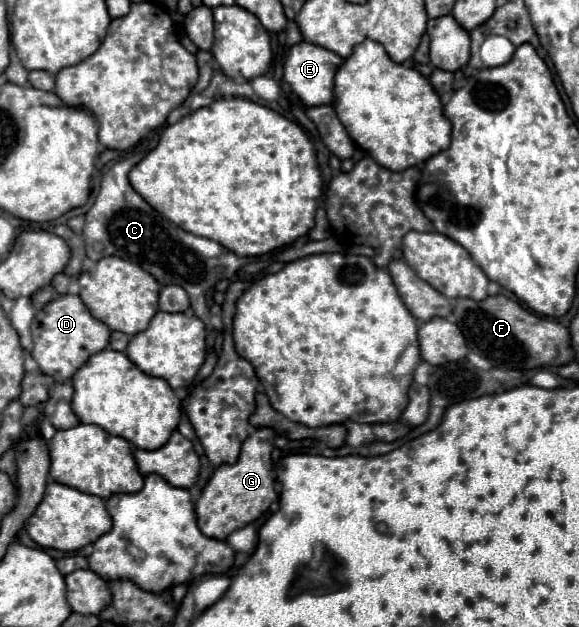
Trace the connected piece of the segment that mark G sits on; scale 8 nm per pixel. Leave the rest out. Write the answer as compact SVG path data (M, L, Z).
M257 428L245 440L239 460L235 464L221 464L219 468L215 468L211 480L207 482L195 504L199 528L201 532L205 532L205 536L225 540L233 530L243 528L245 524L257 520L277 500L273 466L271 466L273 438L275 438L275 430Z

